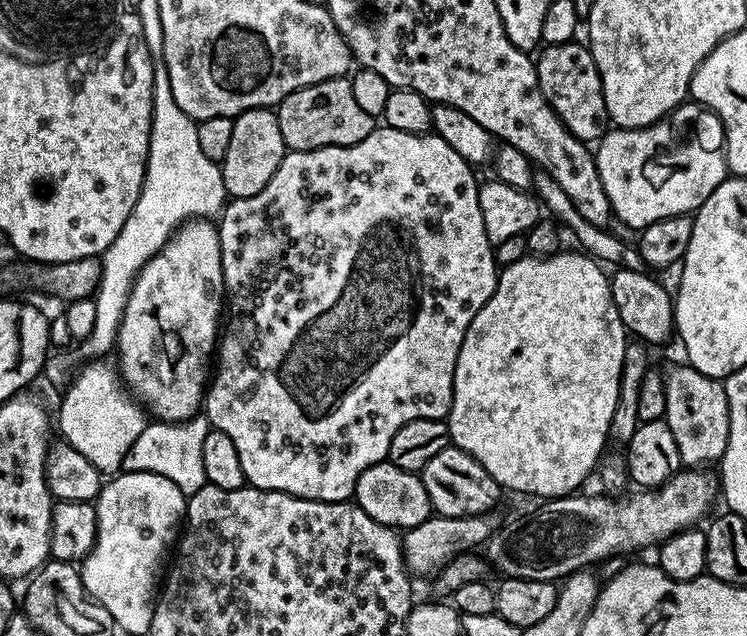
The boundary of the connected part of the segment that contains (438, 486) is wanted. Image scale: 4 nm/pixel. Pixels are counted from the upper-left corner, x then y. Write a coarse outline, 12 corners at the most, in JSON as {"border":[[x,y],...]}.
{"border":[[461,448],[438,450],[418,475],[433,513],[493,511],[502,495]]}

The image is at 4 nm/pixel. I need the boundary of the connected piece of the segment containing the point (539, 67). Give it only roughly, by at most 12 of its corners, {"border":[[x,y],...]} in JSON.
{"border":[[579,42],[534,63],[542,94],[585,142],[610,127],[598,66]]}

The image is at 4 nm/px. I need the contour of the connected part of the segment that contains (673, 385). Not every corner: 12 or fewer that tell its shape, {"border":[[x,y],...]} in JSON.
{"border":[[687,362],[664,372],[680,463],[726,454],[723,383]]}

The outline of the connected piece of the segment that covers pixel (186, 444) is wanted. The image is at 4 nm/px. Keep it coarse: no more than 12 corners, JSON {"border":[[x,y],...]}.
{"border":[[208,417],[149,422],[123,471],[162,474],[185,497],[208,483]]}

